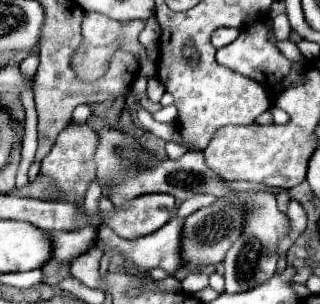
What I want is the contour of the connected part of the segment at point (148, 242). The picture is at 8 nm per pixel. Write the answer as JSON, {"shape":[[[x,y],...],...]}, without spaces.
{"shape":[[[173,217],[159,231],[133,241],[125,241],[105,227],[97,231],[97,239],[103,245],[115,247],[117,251],[121,251],[121,255],[125,255],[129,261],[133,261],[139,267],[145,269],[161,267],[169,273],[175,273],[183,267],[181,231],[183,231],[183,219]]]}

